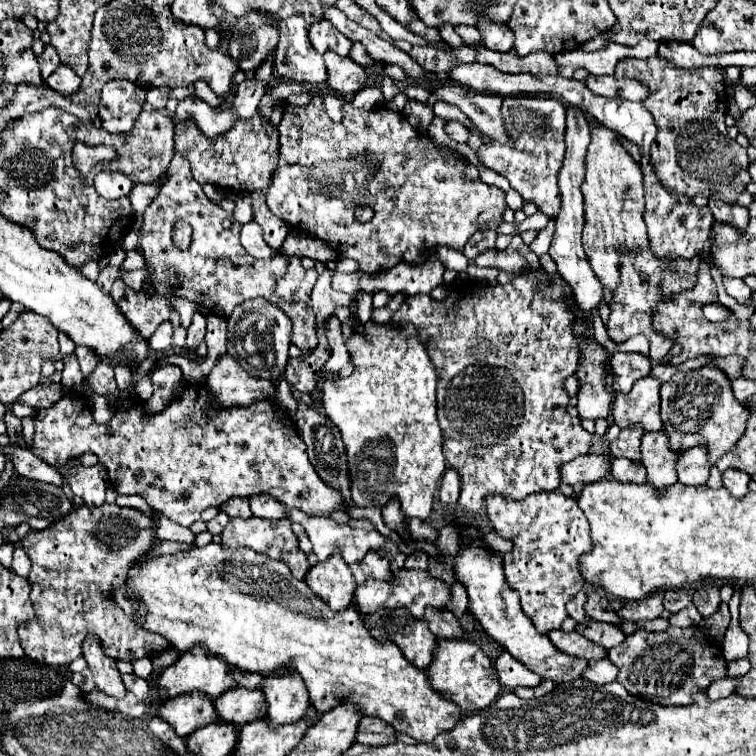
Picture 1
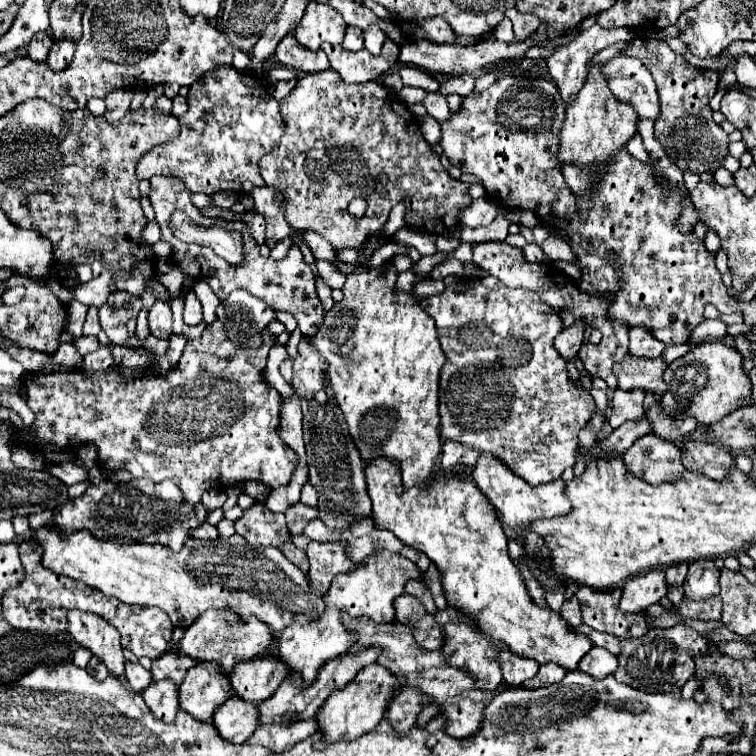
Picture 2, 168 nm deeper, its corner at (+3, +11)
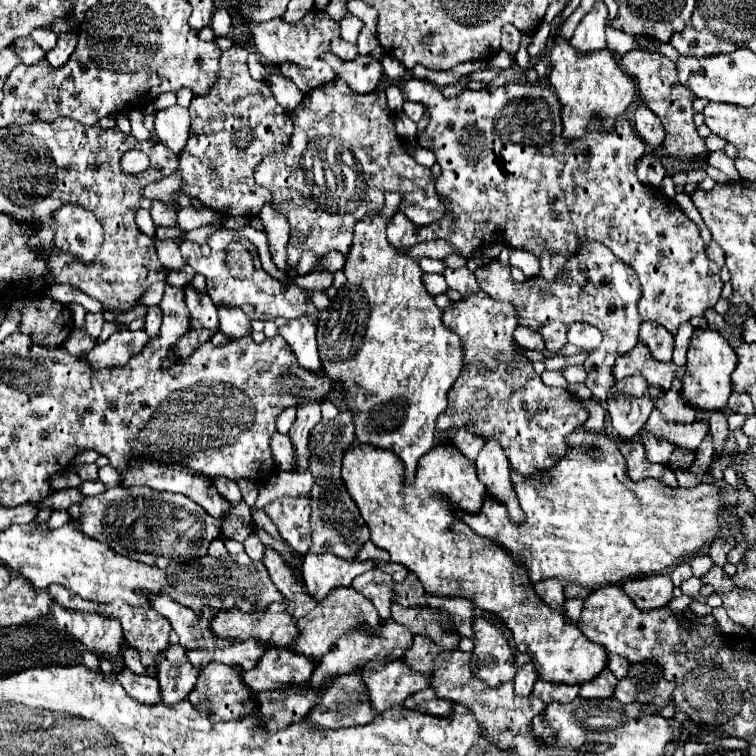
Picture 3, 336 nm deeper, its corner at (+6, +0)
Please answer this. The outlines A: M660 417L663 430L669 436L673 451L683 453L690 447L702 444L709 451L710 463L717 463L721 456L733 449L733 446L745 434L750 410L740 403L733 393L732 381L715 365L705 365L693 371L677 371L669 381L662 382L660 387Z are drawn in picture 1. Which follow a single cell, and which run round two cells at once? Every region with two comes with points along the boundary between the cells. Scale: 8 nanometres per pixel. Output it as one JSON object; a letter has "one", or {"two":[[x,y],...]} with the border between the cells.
{"A":"one"}

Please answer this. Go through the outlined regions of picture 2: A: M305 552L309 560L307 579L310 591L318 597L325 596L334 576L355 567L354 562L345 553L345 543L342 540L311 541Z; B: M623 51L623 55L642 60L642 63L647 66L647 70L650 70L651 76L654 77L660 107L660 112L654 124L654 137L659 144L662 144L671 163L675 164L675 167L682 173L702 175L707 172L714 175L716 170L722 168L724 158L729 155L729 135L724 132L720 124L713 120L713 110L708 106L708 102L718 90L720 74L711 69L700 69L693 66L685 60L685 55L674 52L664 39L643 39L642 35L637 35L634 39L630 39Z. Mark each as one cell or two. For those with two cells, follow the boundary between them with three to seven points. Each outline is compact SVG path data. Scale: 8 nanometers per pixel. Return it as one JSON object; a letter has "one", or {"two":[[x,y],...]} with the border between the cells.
{"A":"one","B":"one"}

